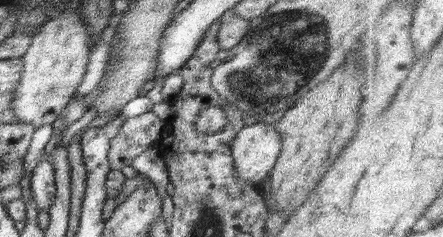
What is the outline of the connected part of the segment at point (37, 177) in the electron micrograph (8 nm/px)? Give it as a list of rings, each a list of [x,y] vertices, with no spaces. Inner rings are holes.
[[[46,153],[41,156],[30,179],[30,190],[40,212],[43,209],[49,212],[49,208],[56,198],[54,167],[52,163],[48,162],[49,157],[50,155]]]

